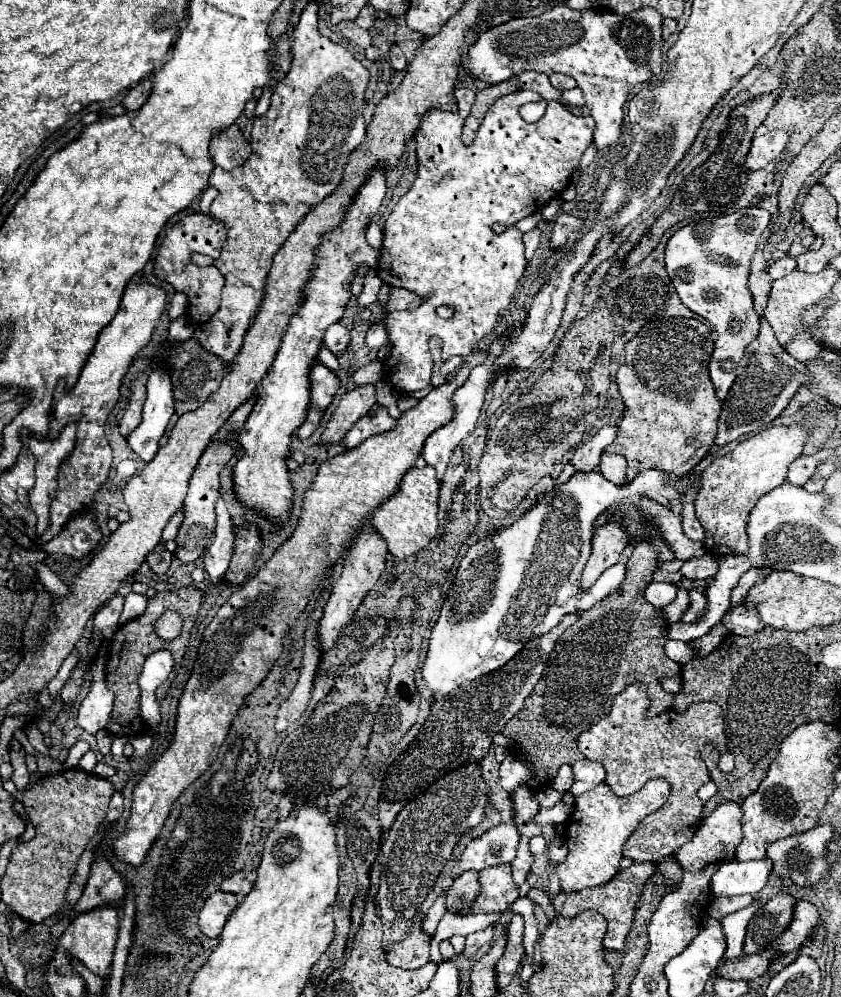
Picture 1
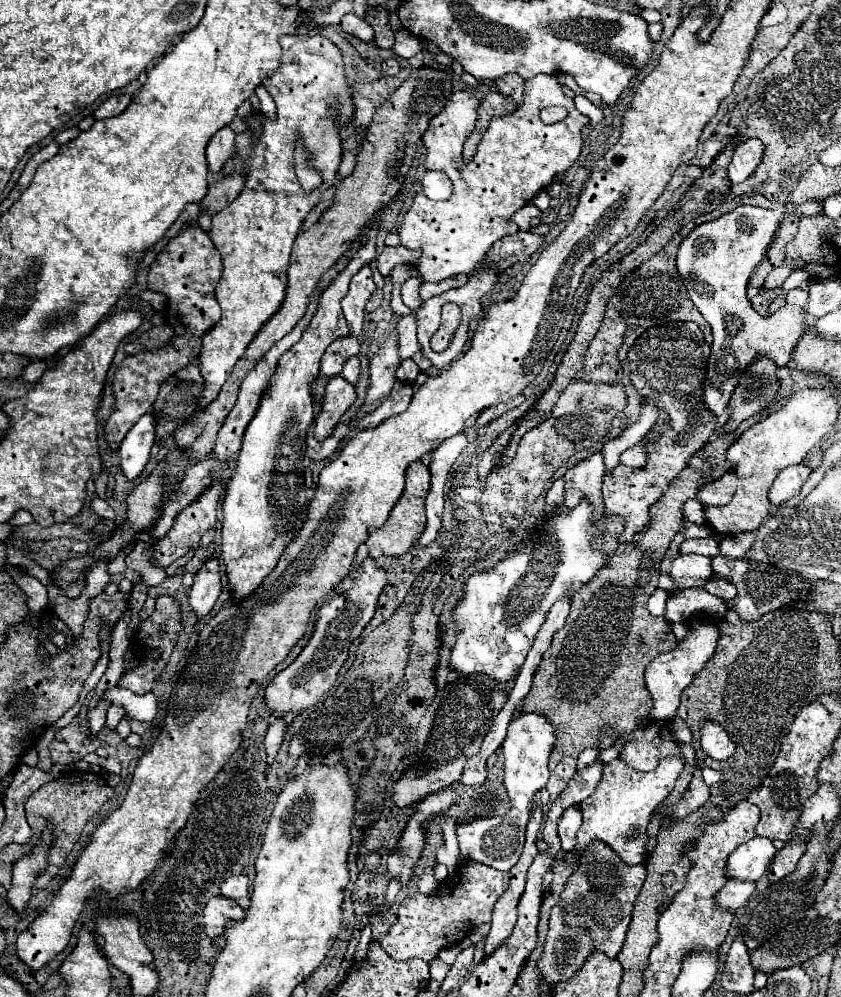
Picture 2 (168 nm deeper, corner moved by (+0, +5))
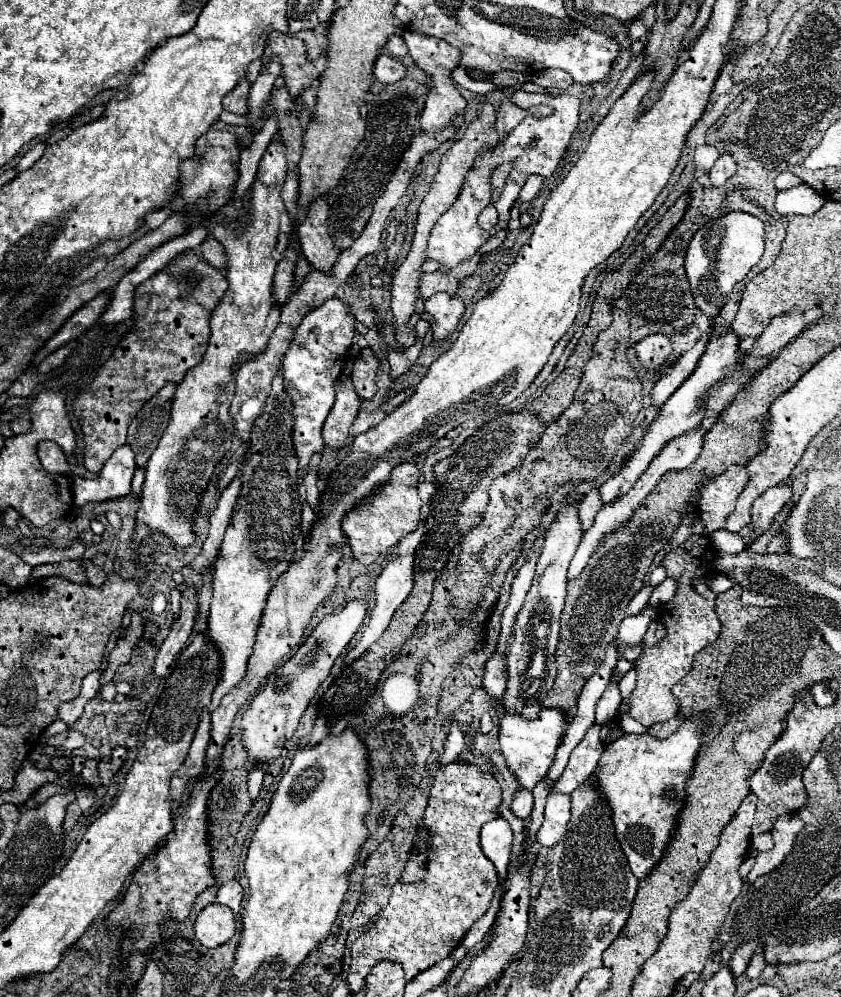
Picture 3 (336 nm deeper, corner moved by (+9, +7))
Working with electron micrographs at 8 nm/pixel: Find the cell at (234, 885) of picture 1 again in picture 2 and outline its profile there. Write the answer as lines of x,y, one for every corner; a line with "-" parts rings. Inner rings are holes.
237,875
237,877
229,877
223,885
221,885
221,895
229,897
229,899
241,899
249,893
249,885
247,885
247,877
245,875

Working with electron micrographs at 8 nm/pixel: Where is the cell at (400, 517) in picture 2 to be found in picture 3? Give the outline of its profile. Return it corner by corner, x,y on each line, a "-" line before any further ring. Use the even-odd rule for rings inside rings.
402,463
392,471
390,481
364,505
352,509
344,521
342,531
348,537
348,547
352,549
354,557
362,565
372,565
382,553
386,553
392,545
396,545
404,535
412,533
420,523
420,497
418,497
418,477
420,471
412,463

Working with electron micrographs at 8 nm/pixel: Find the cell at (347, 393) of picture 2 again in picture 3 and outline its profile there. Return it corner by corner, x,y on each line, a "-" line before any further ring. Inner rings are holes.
346,375
338,377
334,391
336,391
336,401
334,401
334,407
328,413
324,427
322,427
324,443
330,449
344,447
344,443
348,439
348,429
354,423
360,403
362,403
362,399
354,391
350,377
346,377

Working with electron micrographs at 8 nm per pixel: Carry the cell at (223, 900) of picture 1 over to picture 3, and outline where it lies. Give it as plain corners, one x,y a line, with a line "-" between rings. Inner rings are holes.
220,903
206,905
194,921
196,939
208,949
214,949
214,947
230,941
234,937
234,931
236,931
234,913
232,913
232,909
228,909
226,905
220,905

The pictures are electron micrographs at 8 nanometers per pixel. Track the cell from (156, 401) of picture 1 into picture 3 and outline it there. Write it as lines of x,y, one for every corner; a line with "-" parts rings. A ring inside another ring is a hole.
122,445
104,463
96,479
72,479
73,503
81,507
88,501
106,501
124,497
130,493
132,475
136,471
136,461
130,445

